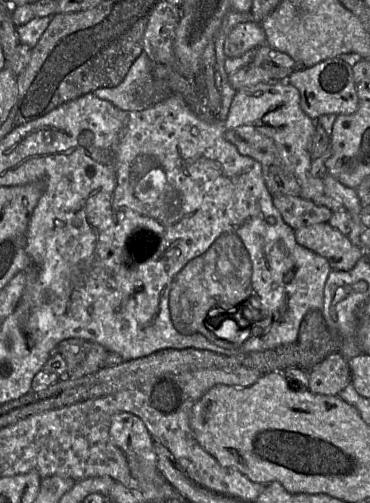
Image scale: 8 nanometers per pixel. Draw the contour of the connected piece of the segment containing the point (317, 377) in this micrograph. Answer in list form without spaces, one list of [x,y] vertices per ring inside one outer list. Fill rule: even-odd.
[[[338,352],[327,356],[307,374],[307,390],[313,394],[337,396],[351,380],[348,361]]]

